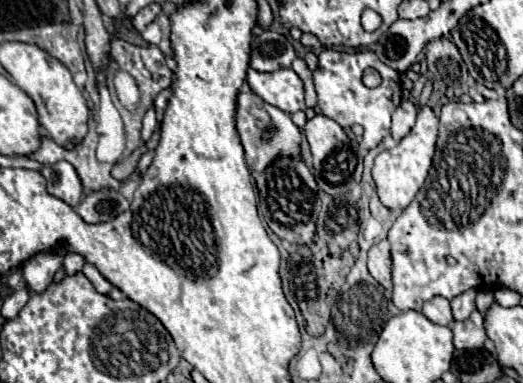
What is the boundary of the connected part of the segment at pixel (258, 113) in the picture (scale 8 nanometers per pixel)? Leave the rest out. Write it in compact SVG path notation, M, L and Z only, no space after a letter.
M253 92L237 94L235 128L245 150L245 160L251 170L263 172L279 158L301 158L301 130L291 122L291 116L267 102Z

